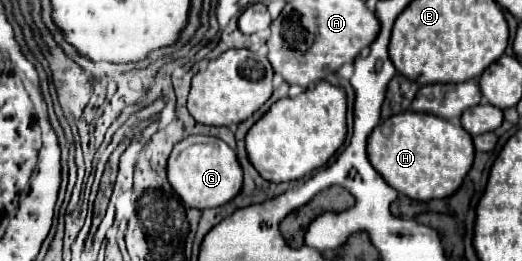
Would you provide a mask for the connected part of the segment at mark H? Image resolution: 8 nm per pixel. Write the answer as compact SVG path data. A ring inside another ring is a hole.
M424 112L394 114L374 128L368 138L370 164L398 192L414 200L436 200L452 196L474 164L472 136L444 118Z

